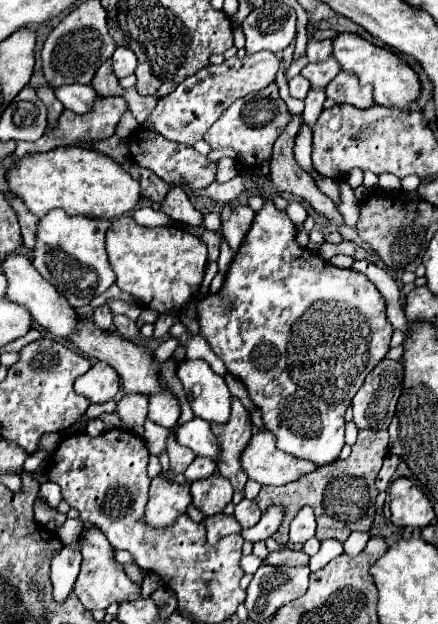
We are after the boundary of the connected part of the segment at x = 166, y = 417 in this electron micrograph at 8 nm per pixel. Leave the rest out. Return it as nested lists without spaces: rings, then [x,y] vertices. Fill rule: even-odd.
[[[164,383],[164,391],[158,395],[150,397],[150,407],[148,407],[148,417],[166,429],[172,429],[180,417],[180,405],[172,391]]]

